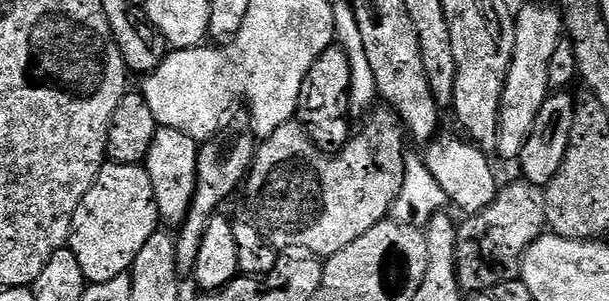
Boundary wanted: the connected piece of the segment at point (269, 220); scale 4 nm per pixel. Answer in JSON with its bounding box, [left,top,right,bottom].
[245,110,407,257]

